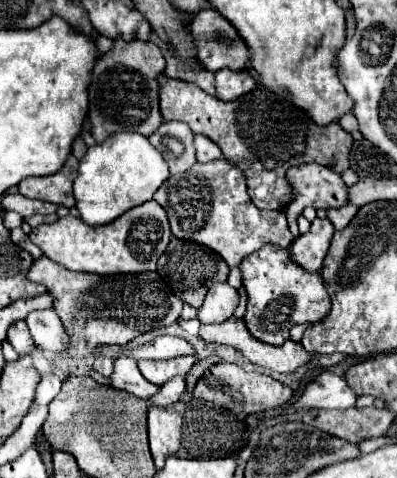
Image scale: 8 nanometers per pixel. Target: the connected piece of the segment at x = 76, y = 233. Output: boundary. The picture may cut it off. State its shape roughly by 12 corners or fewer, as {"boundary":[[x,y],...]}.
{"boundary":[[152,199],[90,227],[32,229],[48,259],[98,275],[156,269],[170,241]]}

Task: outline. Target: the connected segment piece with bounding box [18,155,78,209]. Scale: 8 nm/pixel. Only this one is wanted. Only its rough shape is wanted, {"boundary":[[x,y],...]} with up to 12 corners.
{"boundary":[[68,157],[50,177],[32,177],[18,185],[30,199],[74,207],[72,181],[78,159]]}

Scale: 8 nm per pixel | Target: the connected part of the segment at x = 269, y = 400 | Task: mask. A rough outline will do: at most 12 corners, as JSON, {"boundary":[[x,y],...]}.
{"boundary":[[232,363],[212,365],[194,397],[234,413],[284,405],[292,389]]}

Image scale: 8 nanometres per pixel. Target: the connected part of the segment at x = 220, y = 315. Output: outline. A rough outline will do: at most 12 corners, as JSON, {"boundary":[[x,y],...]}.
{"boundary":[[214,283],[198,321],[222,323],[238,305],[238,291],[228,283]]}

